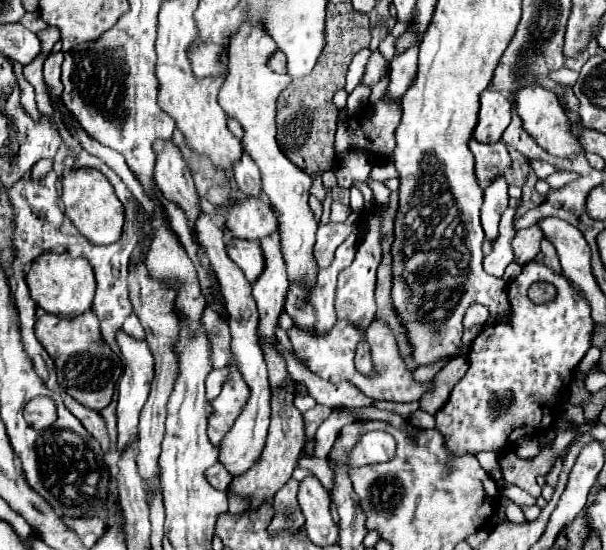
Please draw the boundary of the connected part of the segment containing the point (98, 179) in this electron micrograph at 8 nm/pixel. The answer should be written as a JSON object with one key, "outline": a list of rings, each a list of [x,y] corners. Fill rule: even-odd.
{"outline":[[[83,167],[63,175],[61,201],[65,205],[65,217],[93,245],[111,245],[117,239],[121,239],[123,223],[125,223],[123,203],[117,199],[113,185],[107,181],[107,177],[101,171]]]}

